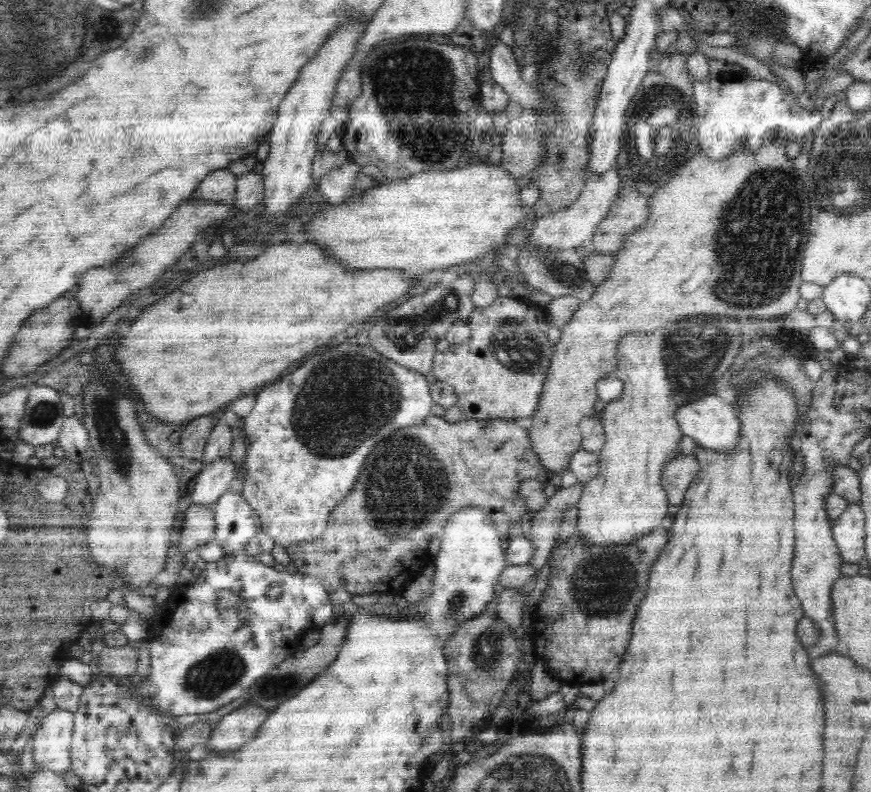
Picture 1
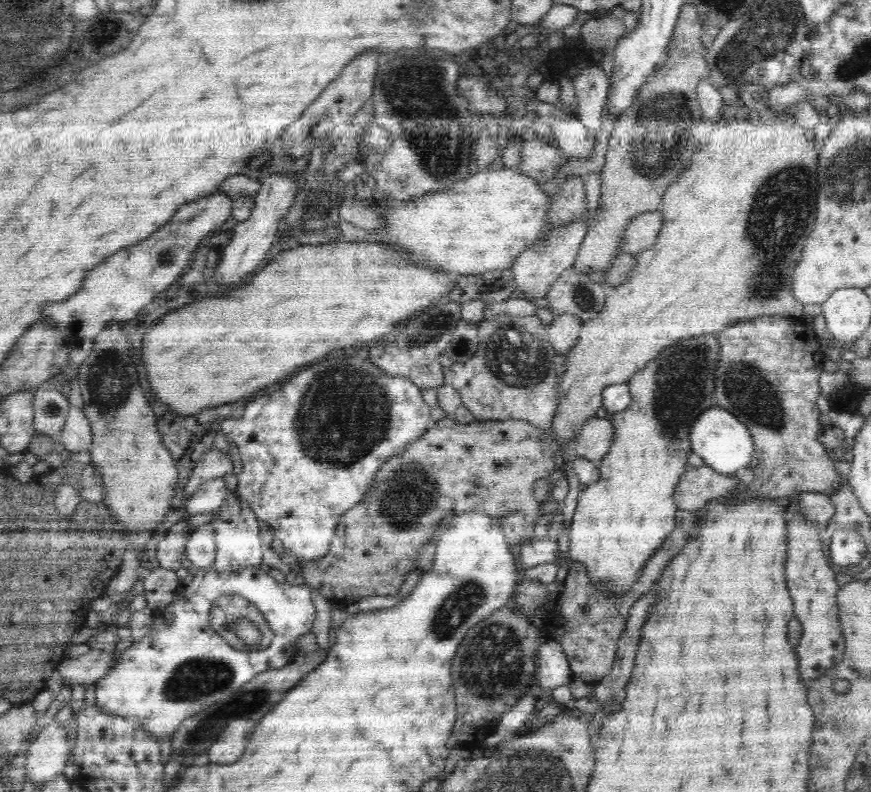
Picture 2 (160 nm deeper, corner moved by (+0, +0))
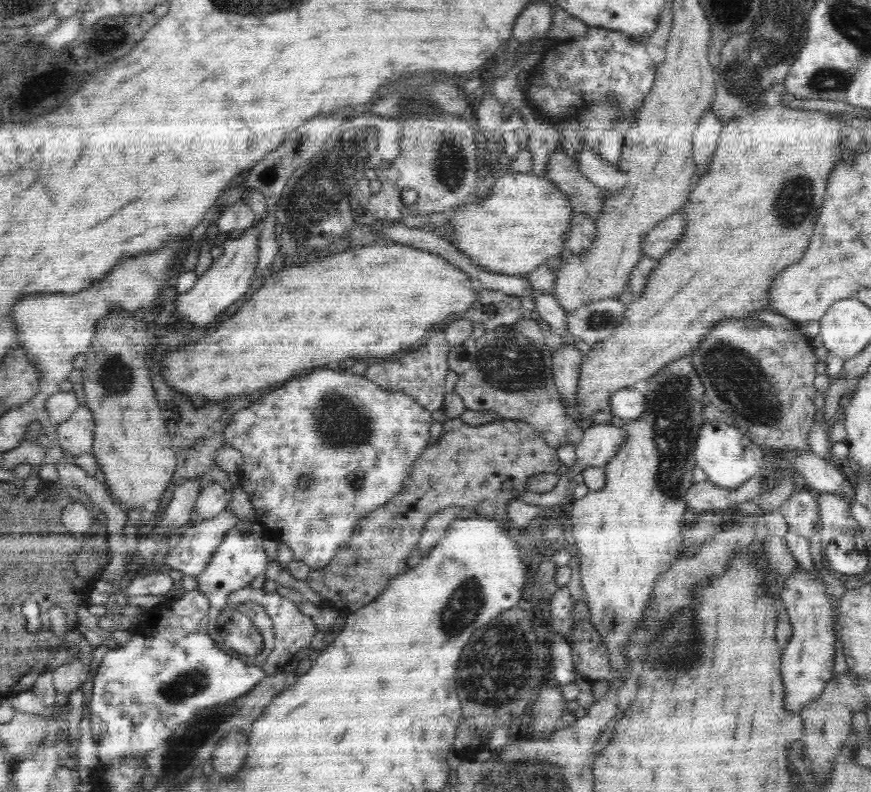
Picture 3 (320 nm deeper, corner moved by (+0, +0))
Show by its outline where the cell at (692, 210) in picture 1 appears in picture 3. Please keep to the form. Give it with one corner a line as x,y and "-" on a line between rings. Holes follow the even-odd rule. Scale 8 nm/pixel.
785,105
767,108
763,106
752,114
742,115
734,121
730,120
724,124
722,132
720,132
718,149
716,156
712,160
710,172
706,178
697,178
694,185
688,192
688,201
682,206
682,212
685,213
687,226
684,236
676,242
676,246
672,250
668,250
662,258
658,259
658,266
652,268
650,278
646,280
646,290
640,294
636,302
626,306
624,312
624,320
620,322
620,326
616,328
614,336
610,336
608,340
602,340
596,344
596,348
584,348
584,360
580,369
580,378
578,378
578,392
576,392
576,410
579,412
579,420
589,422
590,416
600,410
606,410
610,404
610,397
616,390
620,388
634,387
638,382
646,382
657,372
665,369
669,363
688,357
698,346
698,342
704,342
704,336
721,320
726,319
744,319
751,316
756,310
767,309
769,288
774,278
778,276
786,267
797,263
798,260
806,254
808,244
810,244
810,236
814,231
814,222
816,222
816,214
818,208
824,200
826,194
826,184
828,184
828,174
832,172
832,168
838,162
838,152
840,152
840,144
846,139
847,133
851,130
846,120
837,118
836,115
830,115
825,112
794,110
-
800,190
808,190
808,204
800,204

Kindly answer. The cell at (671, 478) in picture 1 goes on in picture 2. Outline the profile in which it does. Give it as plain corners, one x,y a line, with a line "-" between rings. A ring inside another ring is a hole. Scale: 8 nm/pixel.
706,465
700,468
688,467
674,490
676,506
681,510
696,512
704,508
708,502
716,500
718,496
734,490
739,480
738,476
718,474

